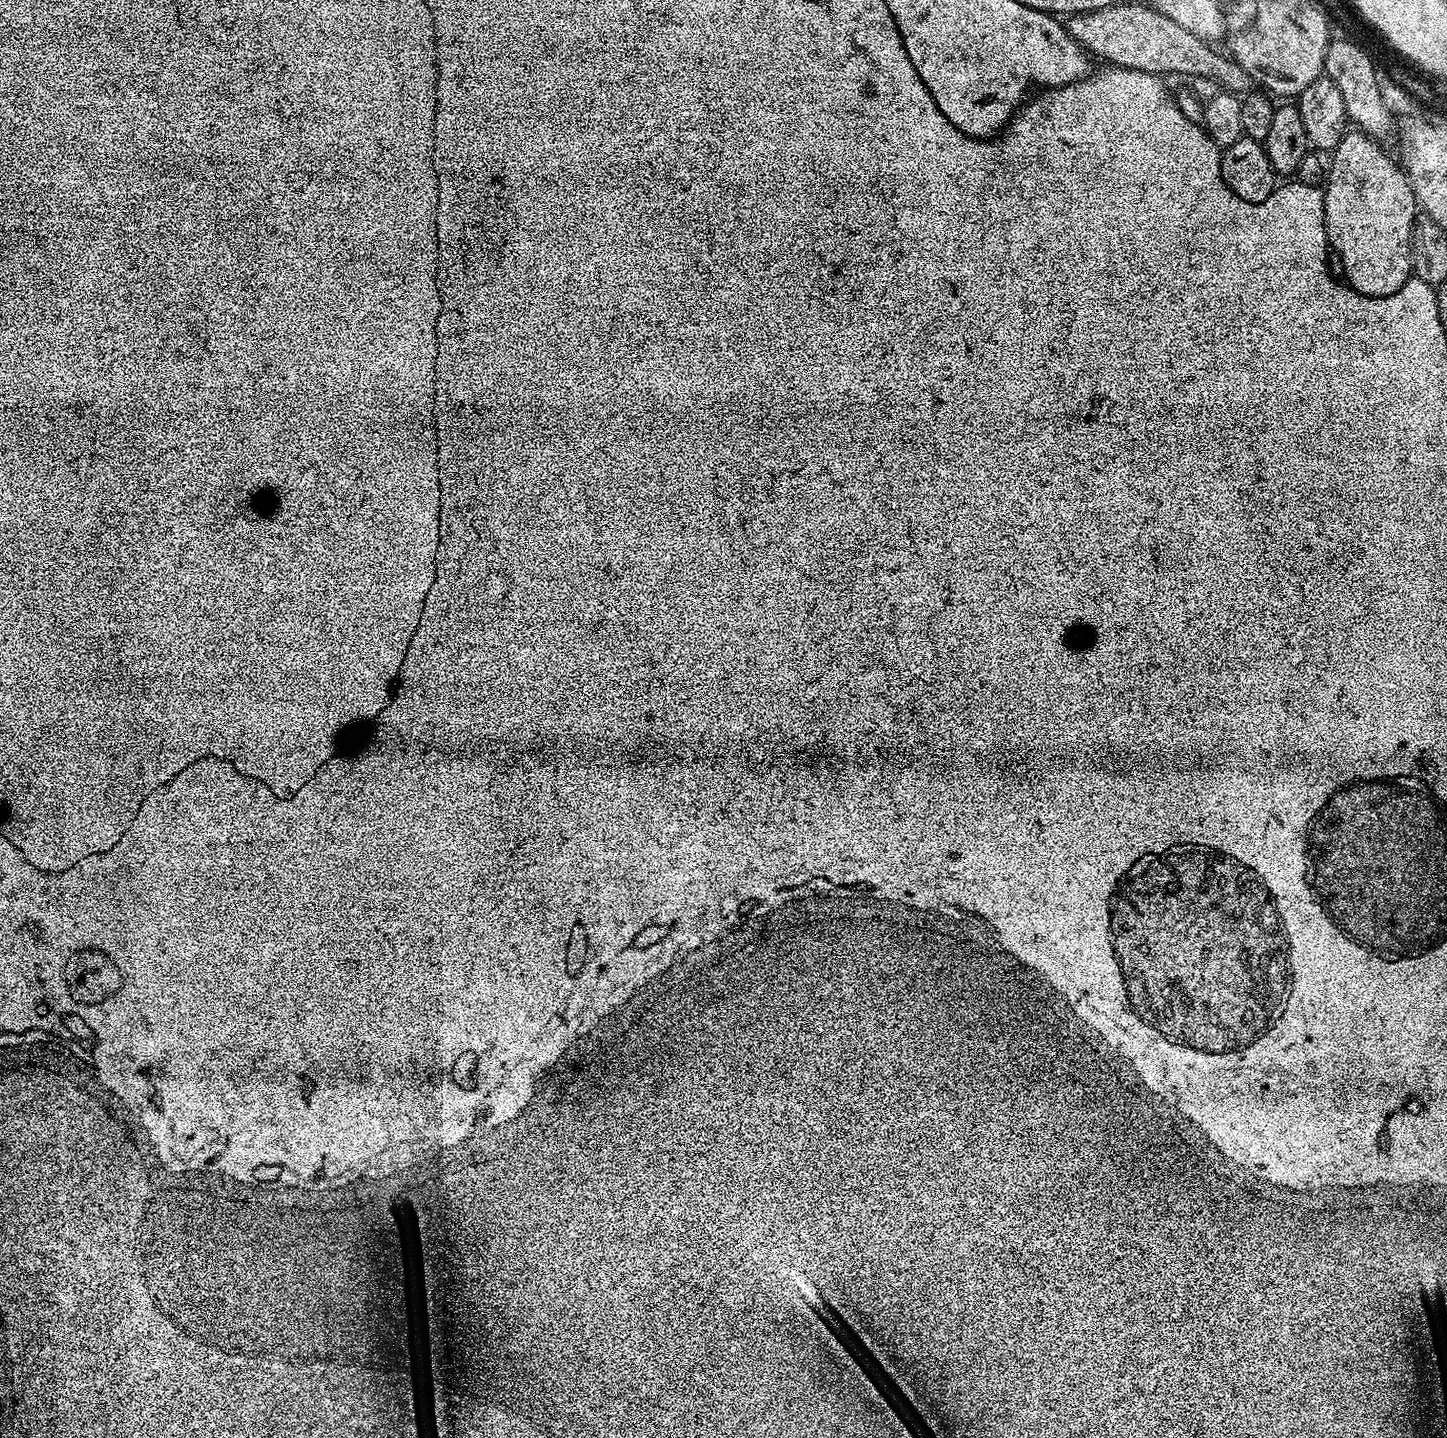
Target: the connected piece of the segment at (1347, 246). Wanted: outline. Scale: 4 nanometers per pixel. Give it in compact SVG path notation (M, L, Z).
M1359 129L1344 133L1342 142L1330 153L1331 162L1326 168L1324 189L1324 229L1329 249L1340 259L1343 279L1358 294L1382 298L1394 294L1412 276L1412 231L1418 215L1414 190L1408 181L1407 171L1388 157L1379 139L1367 136Z

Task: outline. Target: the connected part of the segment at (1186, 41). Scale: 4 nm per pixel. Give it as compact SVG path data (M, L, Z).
M1122 2L1118 6L1106 7L1098 11L1073 13L1065 19L1064 25L1071 37L1082 45L1086 52L1093 57L1098 56L1104 59L1105 63L1113 67L1142 70L1143 73L1154 73L1159 76L1167 76L1166 74L1184 74L1186 78L1212 76L1225 91L1234 92L1239 96L1245 95L1253 89L1253 78L1242 69L1240 63L1225 53L1222 55L1216 52L1213 45L1185 30L1182 24L1171 20L1148 4L1142 4Z

